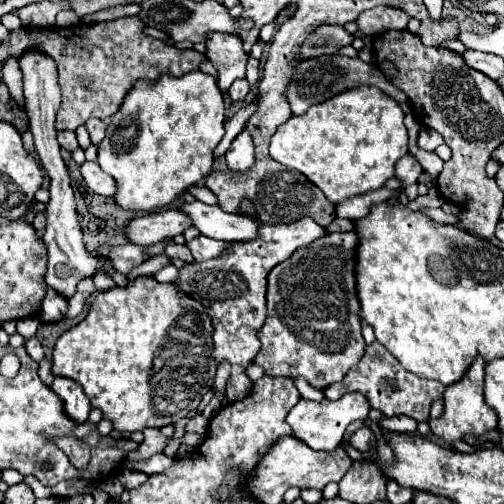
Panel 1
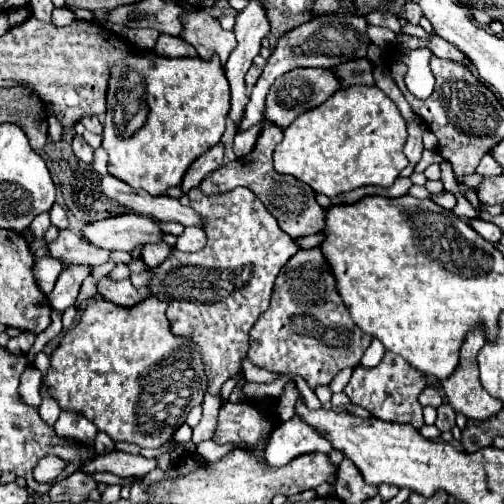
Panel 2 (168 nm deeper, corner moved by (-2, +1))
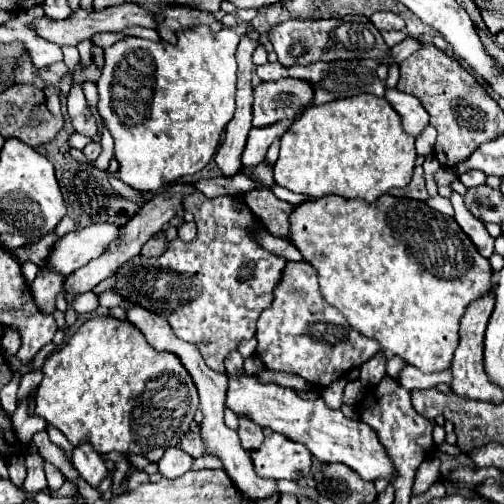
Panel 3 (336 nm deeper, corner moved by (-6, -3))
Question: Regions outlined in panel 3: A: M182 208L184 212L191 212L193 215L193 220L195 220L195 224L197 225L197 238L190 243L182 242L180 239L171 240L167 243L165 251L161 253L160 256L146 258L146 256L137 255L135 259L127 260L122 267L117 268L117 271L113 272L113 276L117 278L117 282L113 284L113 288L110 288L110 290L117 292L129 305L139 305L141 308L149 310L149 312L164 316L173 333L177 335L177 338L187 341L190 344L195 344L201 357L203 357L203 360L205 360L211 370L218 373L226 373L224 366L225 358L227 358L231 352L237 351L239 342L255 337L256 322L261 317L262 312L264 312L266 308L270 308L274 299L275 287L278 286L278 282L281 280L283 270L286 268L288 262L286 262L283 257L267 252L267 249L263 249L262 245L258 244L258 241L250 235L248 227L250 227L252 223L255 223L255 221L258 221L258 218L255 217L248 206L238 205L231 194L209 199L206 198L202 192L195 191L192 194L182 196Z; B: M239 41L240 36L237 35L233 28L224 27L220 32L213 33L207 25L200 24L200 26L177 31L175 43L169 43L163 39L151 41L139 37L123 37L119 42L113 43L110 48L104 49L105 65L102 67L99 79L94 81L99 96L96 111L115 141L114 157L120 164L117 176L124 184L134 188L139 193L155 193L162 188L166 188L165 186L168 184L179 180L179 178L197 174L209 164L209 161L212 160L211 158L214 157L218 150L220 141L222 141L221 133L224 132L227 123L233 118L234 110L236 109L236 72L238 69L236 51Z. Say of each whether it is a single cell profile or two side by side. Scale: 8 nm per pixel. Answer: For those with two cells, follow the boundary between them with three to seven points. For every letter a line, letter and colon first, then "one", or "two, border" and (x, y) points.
A: one
B: one

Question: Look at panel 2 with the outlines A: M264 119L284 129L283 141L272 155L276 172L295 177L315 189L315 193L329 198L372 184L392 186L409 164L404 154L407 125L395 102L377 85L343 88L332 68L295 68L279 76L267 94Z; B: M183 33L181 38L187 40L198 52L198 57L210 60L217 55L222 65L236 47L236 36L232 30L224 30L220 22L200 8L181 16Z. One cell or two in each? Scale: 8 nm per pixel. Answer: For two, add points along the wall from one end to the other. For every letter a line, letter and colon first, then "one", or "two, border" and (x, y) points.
A: two, border (341, 86), (325, 101), (301, 113), (284, 129)
B: one

